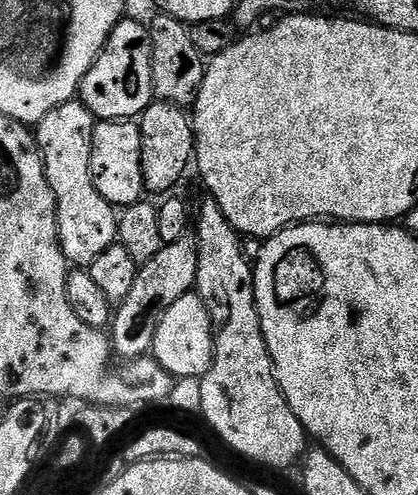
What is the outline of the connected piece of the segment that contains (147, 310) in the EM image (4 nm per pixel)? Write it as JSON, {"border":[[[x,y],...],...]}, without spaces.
{"border":[[[188,233],[180,241],[167,243],[152,257],[152,261],[141,264],[138,268],[136,285],[132,285],[132,293],[123,303],[117,304],[112,315],[112,351],[122,361],[133,361],[149,356],[154,349],[156,329],[160,325],[160,317],[180,297],[191,294],[196,287],[198,272],[198,241]]]}

